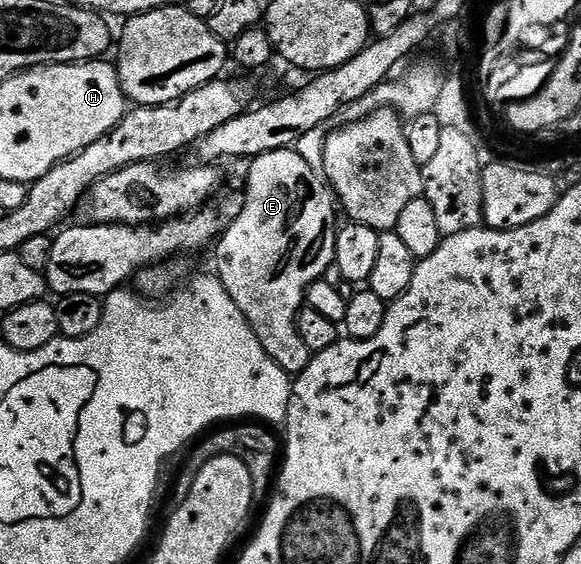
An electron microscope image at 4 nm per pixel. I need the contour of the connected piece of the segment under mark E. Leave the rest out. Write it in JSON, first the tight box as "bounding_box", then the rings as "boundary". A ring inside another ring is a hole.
{"bounding_box":[215,149,339,376],"boundary":[[[296,149],[276,150],[260,154],[248,163],[249,175],[245,178],[245,190],[241,199],[241,211],[237,219],[217,239],[217,267],[215,273],[221,279],[227,296],[235,300],[235,308],[251,324],[259,336],[263,348],[279,368],[290,376],[301,374],[311,357],[303,336],[297,331],[297,312],[305,305],[305,293],[311,283],[324,279],[334,265],[335,244],[339,221],[339,208],[326,179],[299,156]]]}

